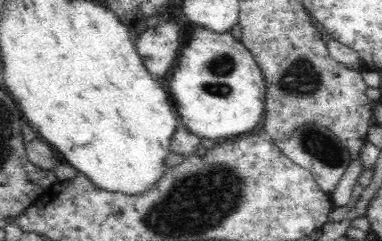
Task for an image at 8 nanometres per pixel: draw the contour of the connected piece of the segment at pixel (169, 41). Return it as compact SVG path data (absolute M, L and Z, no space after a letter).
M159 18L155 27L146 27L135 37L136 48L144 59L145 67L156 78L162 78L177 59L179 25L173 19Z

